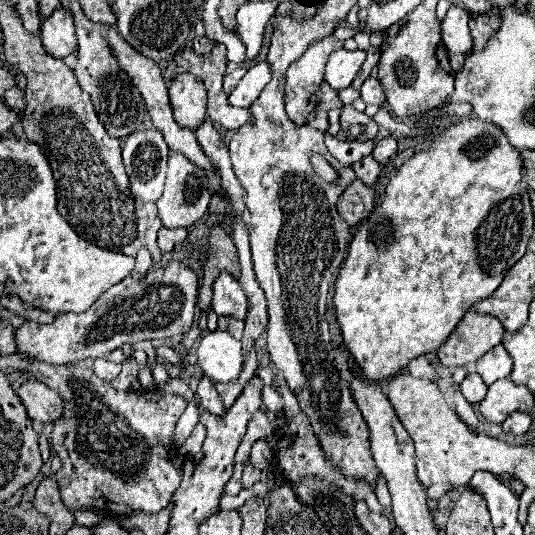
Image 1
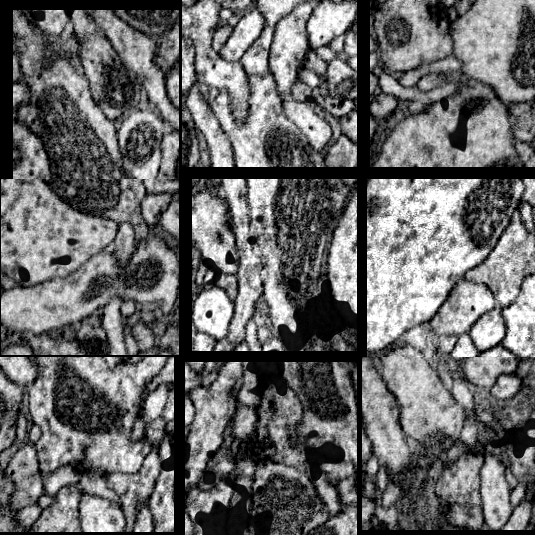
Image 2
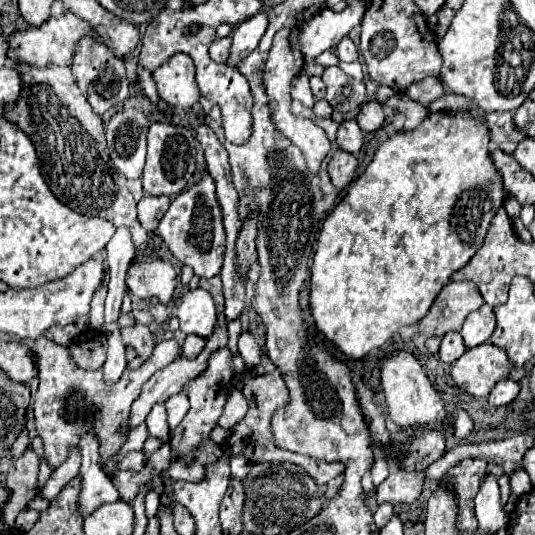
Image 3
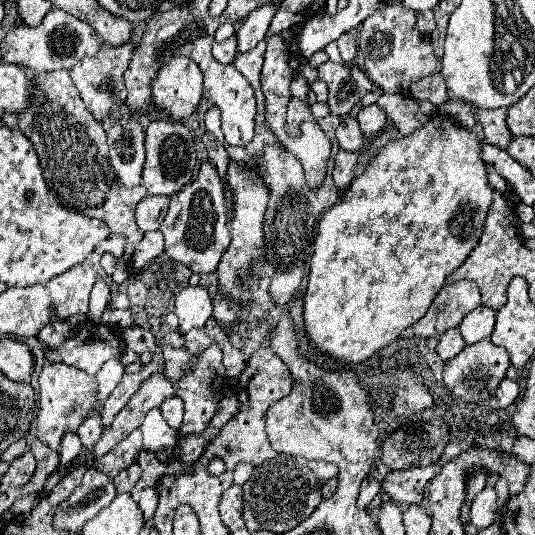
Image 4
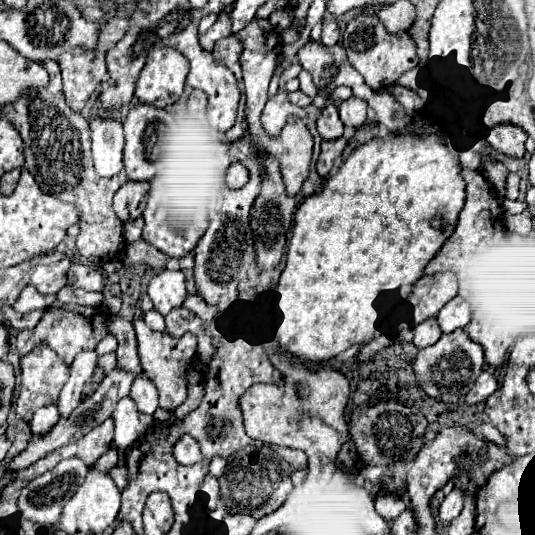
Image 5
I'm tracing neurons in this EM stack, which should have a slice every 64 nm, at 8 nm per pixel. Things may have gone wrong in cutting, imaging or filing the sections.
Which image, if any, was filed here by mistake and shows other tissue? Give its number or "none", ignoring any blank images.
none

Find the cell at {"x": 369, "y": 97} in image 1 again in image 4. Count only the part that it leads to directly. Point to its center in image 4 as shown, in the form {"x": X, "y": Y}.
{"x": 347, "y": 44}

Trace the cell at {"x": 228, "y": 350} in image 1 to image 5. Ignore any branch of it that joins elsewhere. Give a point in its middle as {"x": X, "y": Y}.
{"x": 167, "y": 290}

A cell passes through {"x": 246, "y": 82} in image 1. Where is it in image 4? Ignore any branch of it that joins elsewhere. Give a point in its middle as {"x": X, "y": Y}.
{"x": 254, "y": 29}

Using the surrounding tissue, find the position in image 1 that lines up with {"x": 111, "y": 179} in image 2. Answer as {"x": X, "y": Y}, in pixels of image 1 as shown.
{"x": 127, "y": 212}

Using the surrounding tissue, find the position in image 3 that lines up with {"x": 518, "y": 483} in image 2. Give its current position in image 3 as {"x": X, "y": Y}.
{"x": 514, "y": 489}

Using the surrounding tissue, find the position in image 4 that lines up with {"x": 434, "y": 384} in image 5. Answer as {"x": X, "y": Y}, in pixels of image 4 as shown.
{"x": 458, "y": 391}

